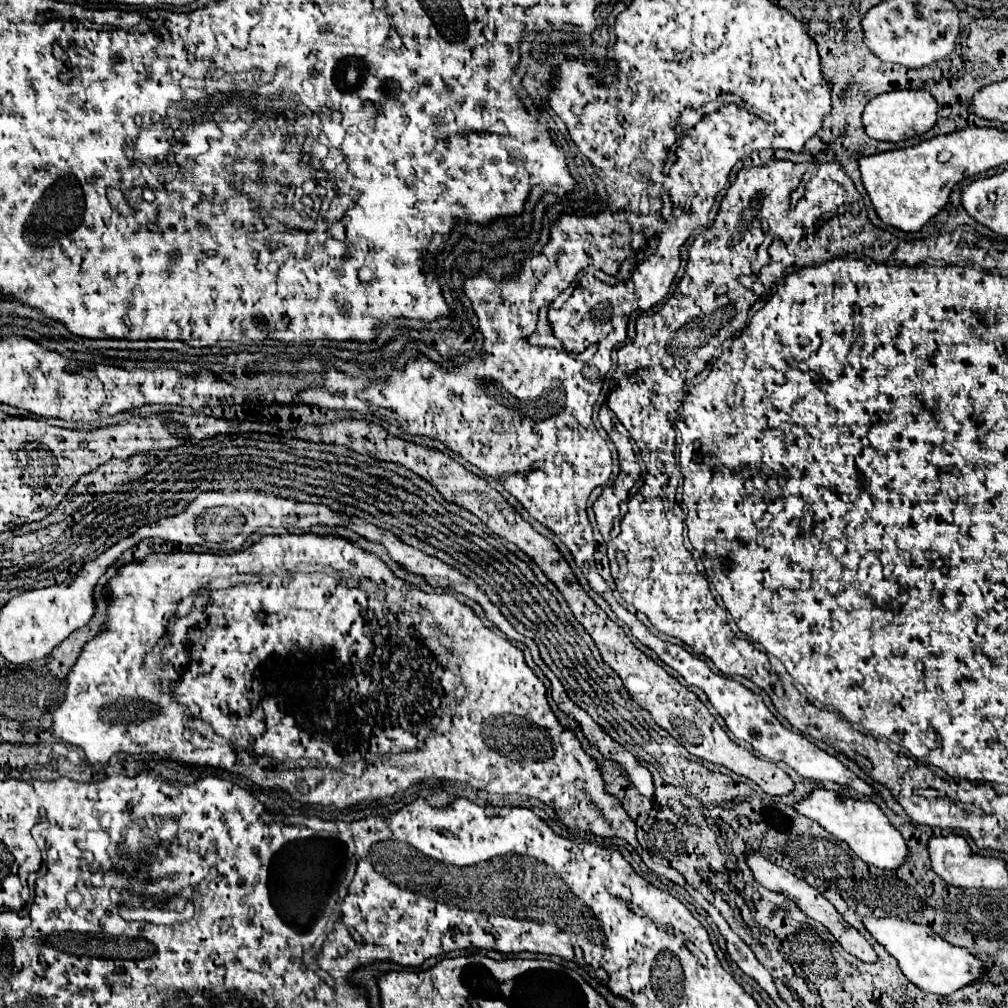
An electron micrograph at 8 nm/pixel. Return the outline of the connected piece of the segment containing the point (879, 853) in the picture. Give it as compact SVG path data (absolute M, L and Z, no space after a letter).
M816 787L794 807L804 817L818 821L828 833L832 833L840 841L846 841L850 849L868 865L874 865L878 869L898 869L904 863L904 857L908 857L908 847L904 845L902 835L890 825L886 815L872 801L856 801L850 797L842 797L834 791Z

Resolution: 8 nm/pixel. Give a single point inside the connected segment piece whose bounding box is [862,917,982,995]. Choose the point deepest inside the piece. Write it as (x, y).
(932, 964)

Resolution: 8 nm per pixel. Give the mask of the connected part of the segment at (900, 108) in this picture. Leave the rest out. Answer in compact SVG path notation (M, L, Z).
M912 89L890 91L890 93L880 93L870 99L870 103L866 105L862 113L862 125L868 137L878 139L878 141L896 143L912 135L922 135L930 127L934 127L936 111L938 111L938 105L932 99L932 95L926 91L912 91Z

